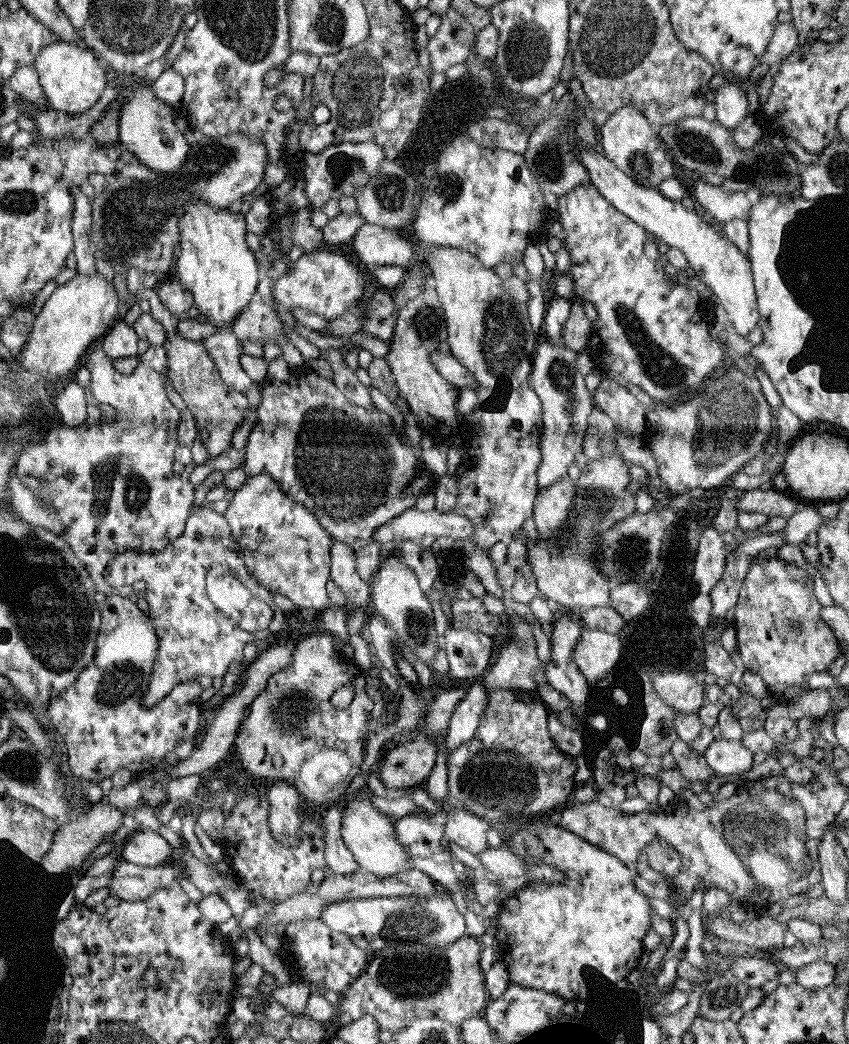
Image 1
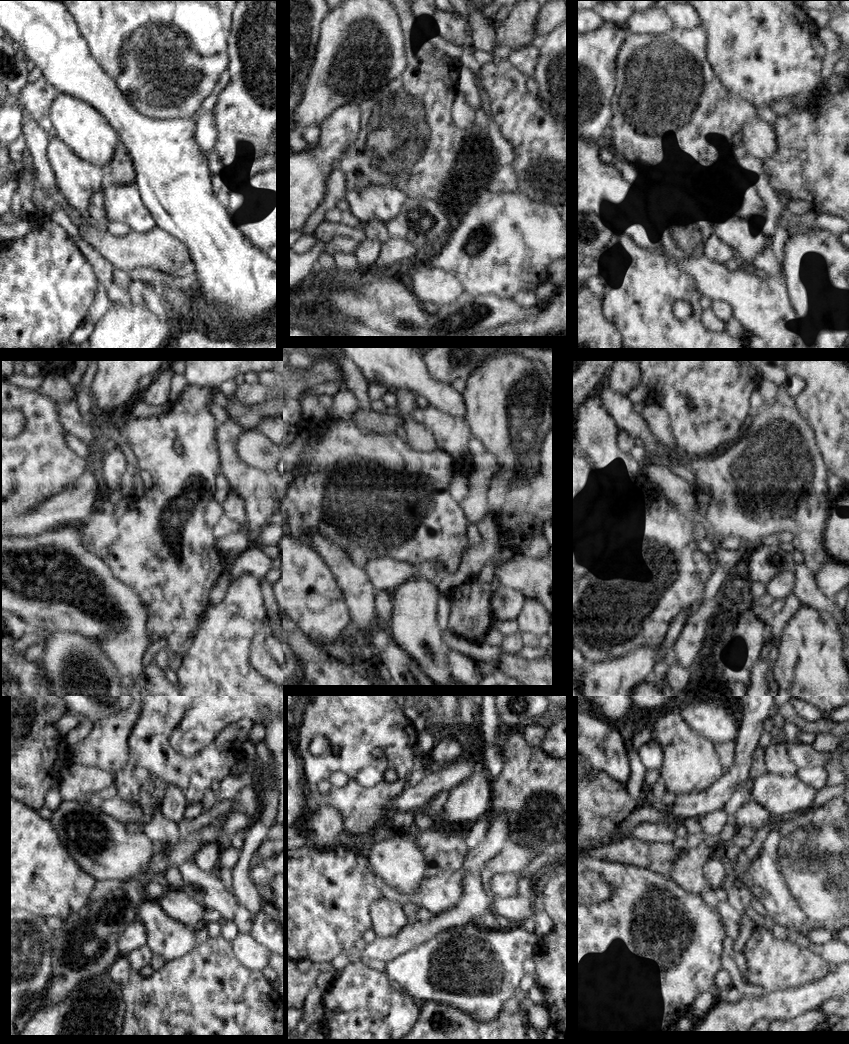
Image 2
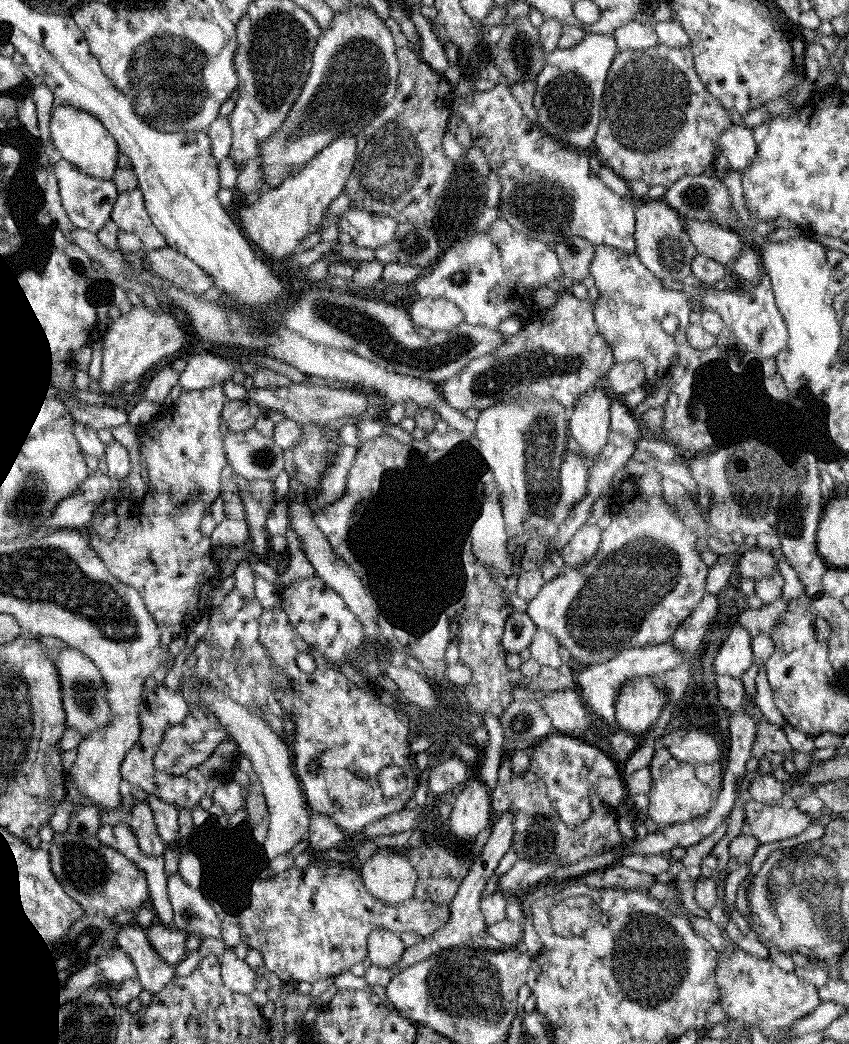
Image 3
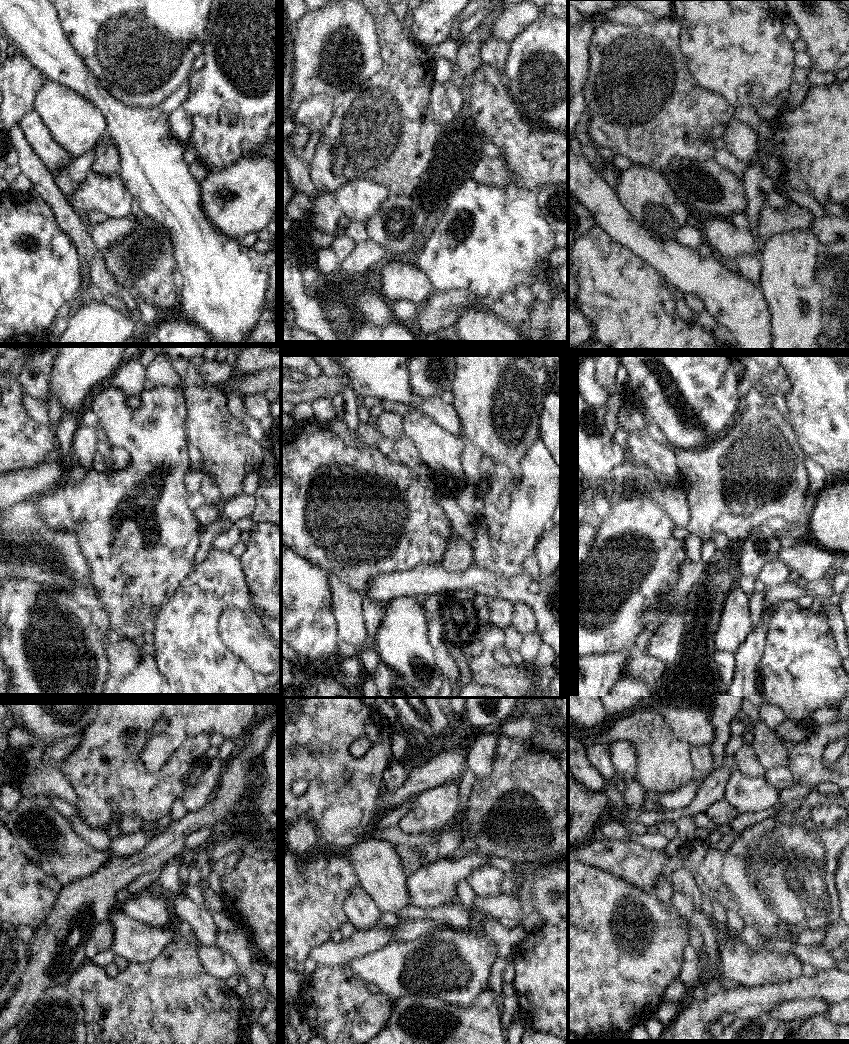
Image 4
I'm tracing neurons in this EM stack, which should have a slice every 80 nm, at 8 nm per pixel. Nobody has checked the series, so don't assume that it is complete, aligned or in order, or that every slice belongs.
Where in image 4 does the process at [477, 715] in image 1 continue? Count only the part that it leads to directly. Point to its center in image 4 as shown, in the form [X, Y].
[482, 754]

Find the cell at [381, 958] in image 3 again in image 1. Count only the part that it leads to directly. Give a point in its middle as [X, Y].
[338, 857]

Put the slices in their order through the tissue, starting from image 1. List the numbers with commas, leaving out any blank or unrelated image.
1, 4, 2, 3

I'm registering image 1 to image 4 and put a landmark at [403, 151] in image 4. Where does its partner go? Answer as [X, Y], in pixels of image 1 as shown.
[390, 115]

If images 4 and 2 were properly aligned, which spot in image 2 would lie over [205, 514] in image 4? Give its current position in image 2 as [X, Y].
[230, 540]

